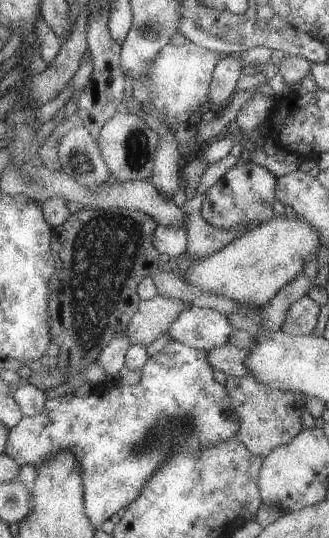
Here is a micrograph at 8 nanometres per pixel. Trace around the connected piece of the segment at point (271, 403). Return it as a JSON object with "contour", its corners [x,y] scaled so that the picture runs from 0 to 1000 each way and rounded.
{"contour":[[[763,695],[723,703],[690,697],[687,706],[681,719],[702,738],[699,760],[729,792],[717,812],[769,846],[805,853],[839,829],[872,825],[918,801],[909,730],[824,721]]]}

